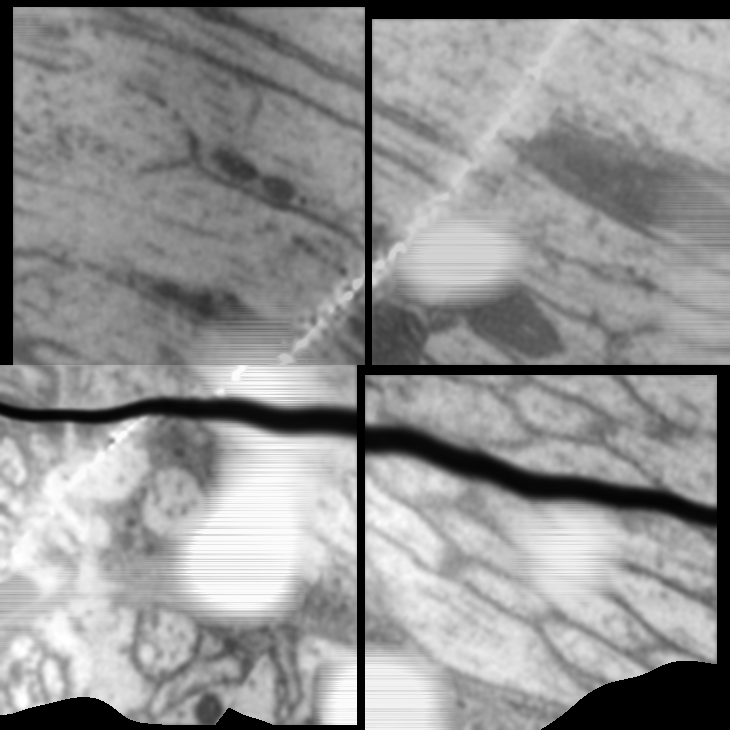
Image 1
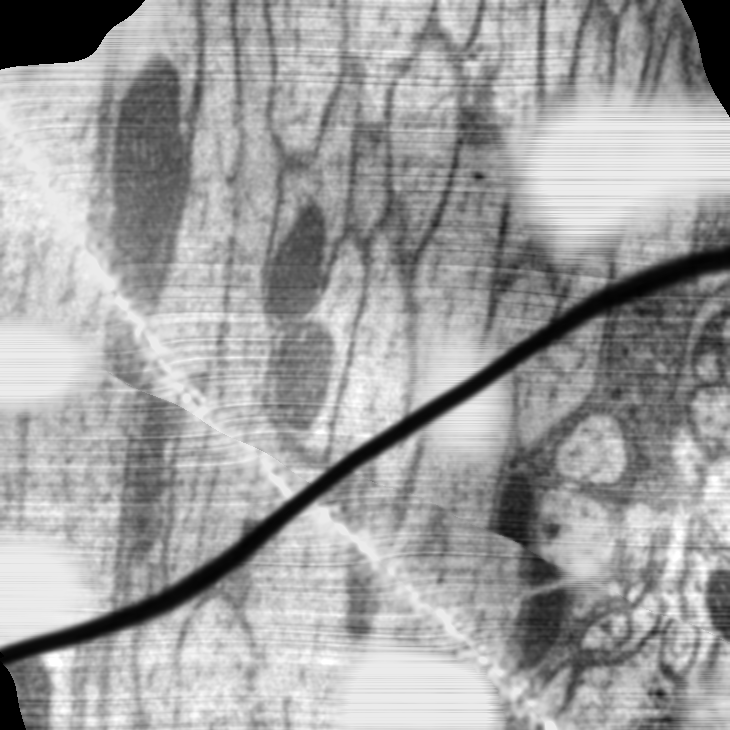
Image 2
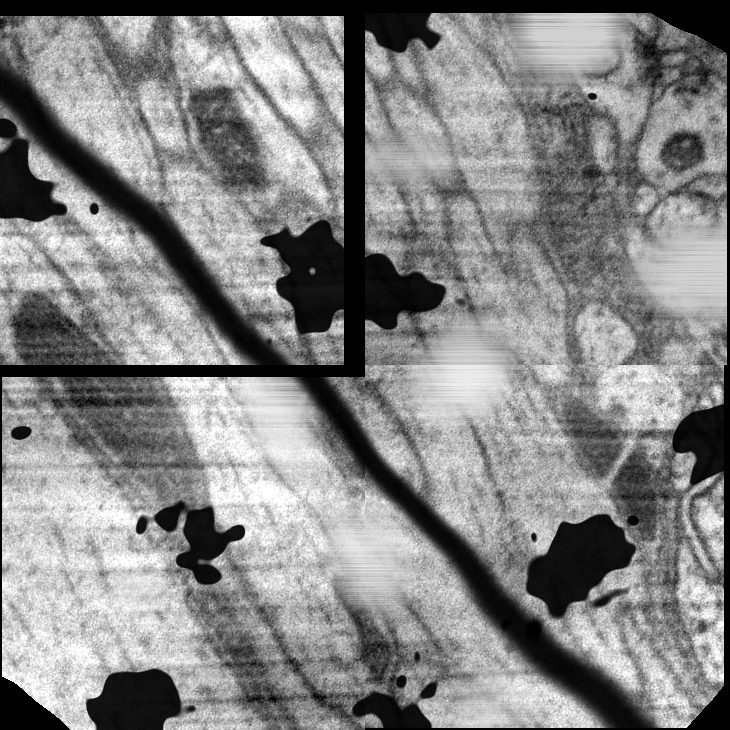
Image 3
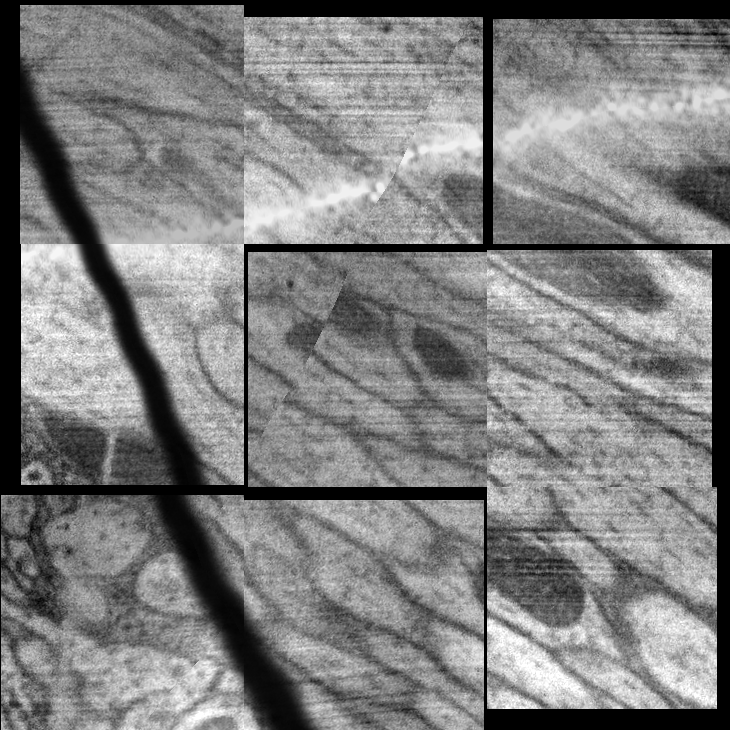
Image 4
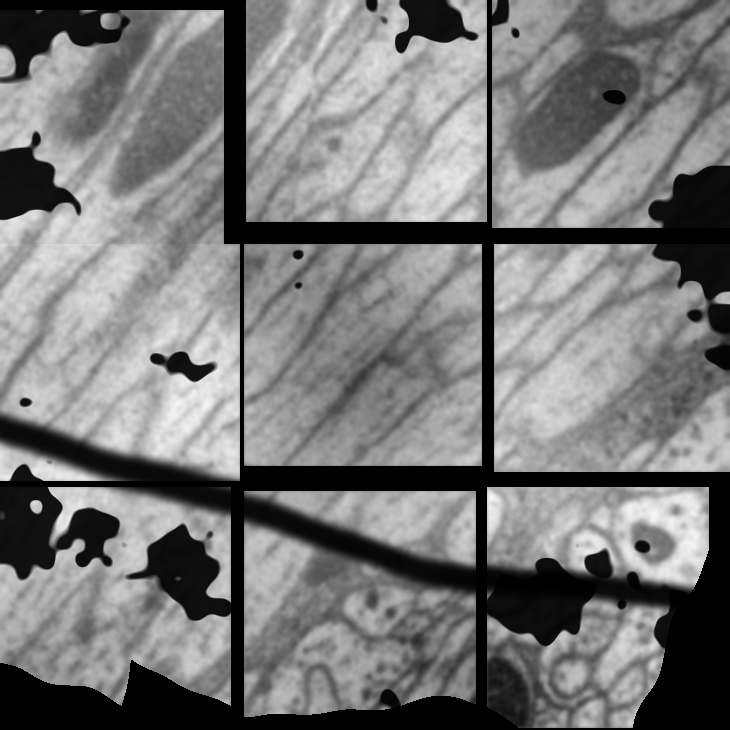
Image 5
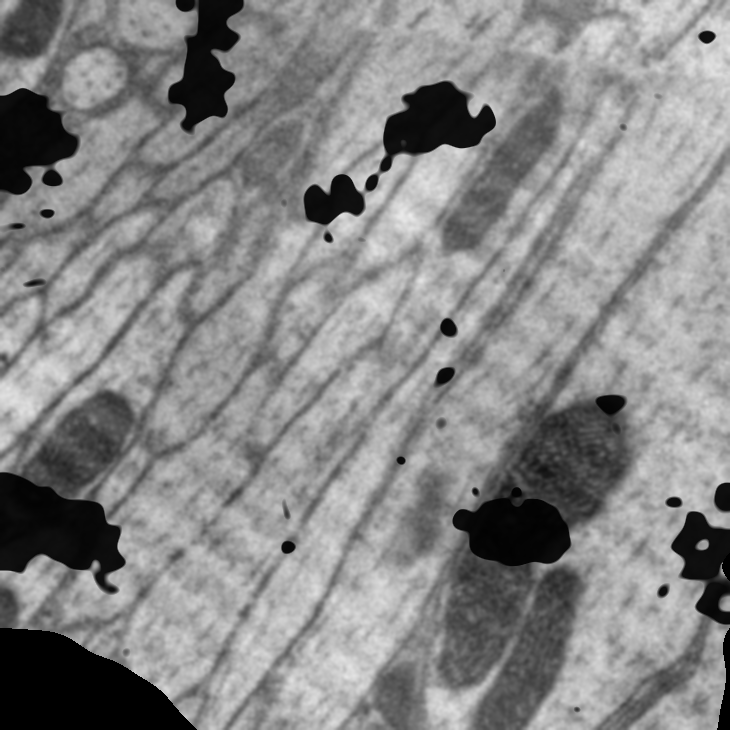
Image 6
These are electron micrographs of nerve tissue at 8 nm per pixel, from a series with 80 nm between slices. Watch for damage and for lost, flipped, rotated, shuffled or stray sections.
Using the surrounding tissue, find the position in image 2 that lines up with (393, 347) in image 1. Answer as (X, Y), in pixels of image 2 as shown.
(314, 351)

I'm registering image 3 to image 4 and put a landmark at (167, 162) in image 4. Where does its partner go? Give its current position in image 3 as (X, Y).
(386, 662)

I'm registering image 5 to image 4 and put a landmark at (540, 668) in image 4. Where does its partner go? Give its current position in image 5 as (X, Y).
(674, 106)

